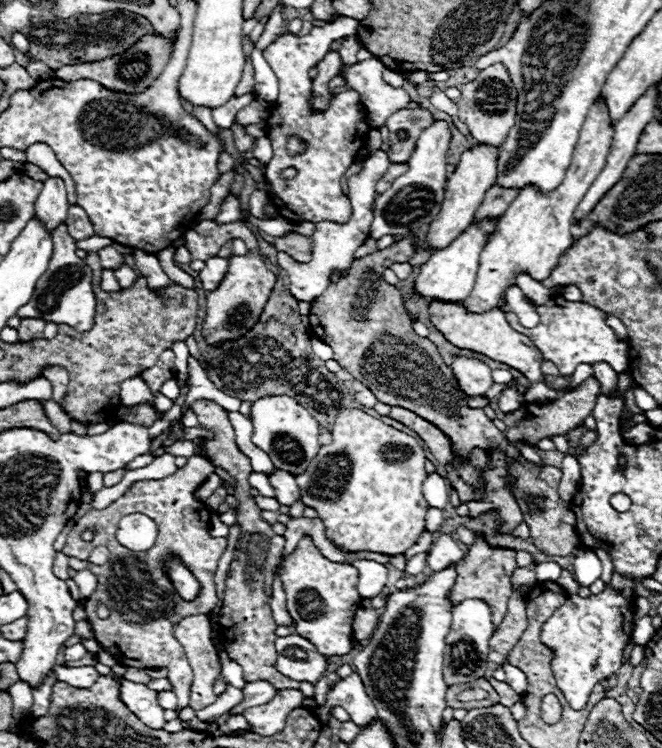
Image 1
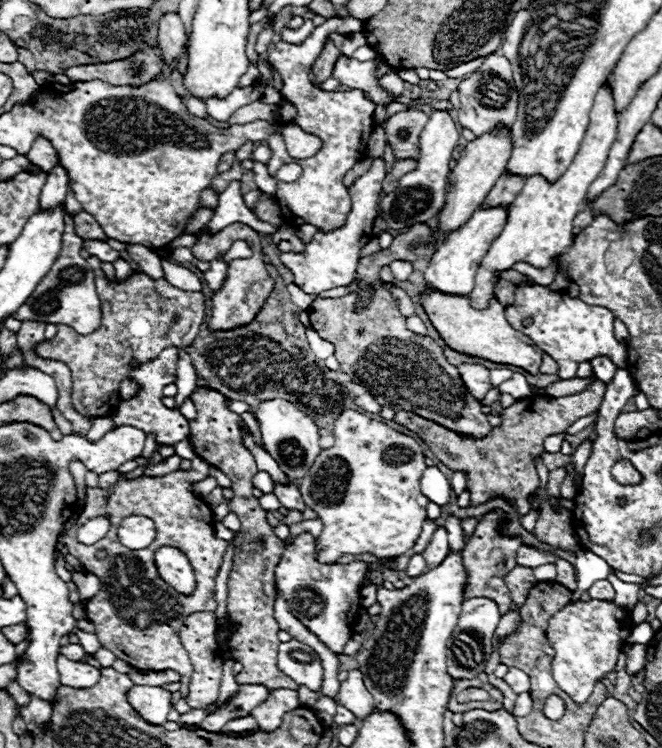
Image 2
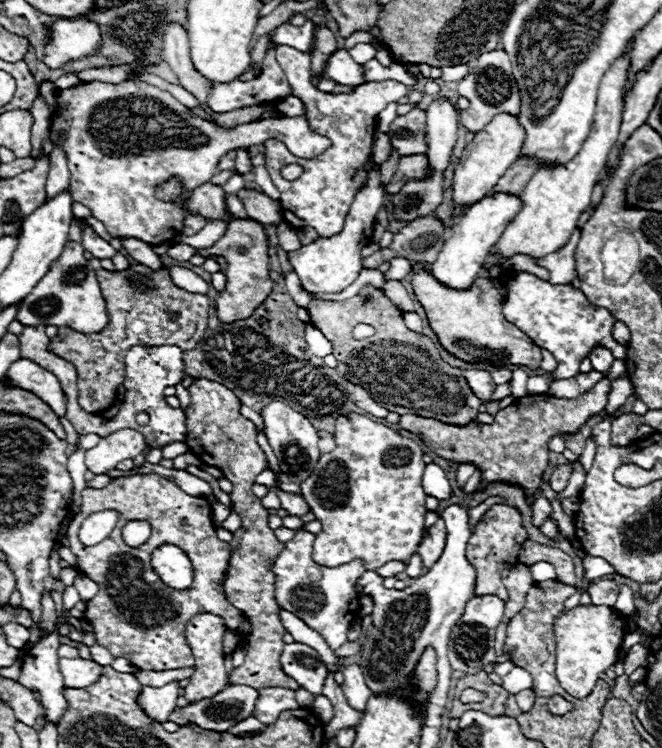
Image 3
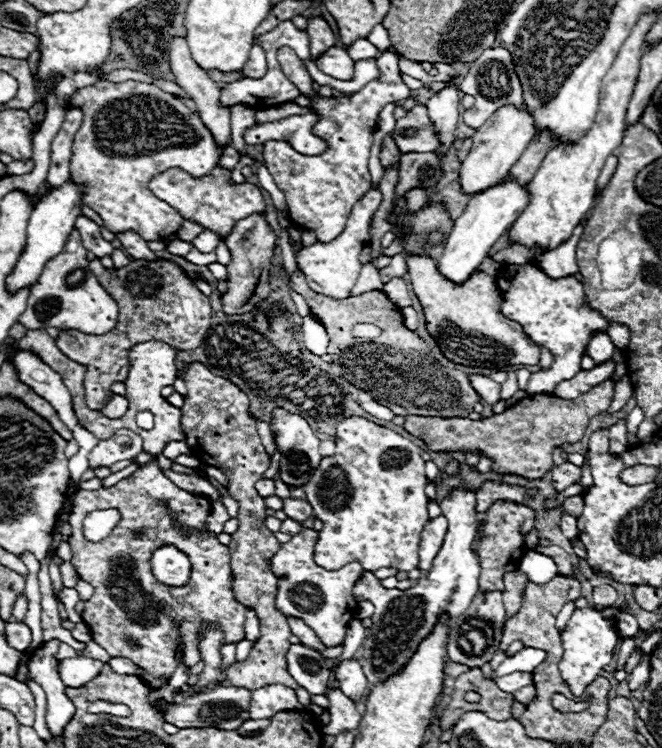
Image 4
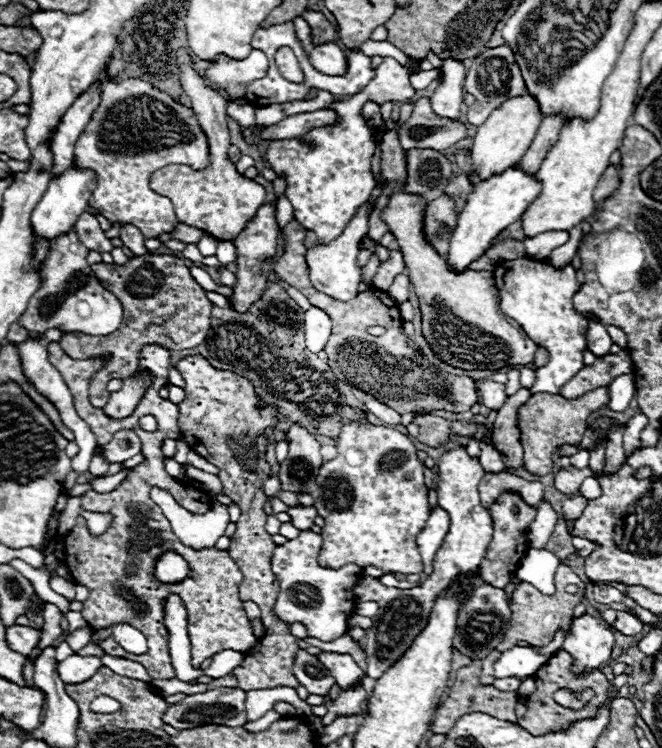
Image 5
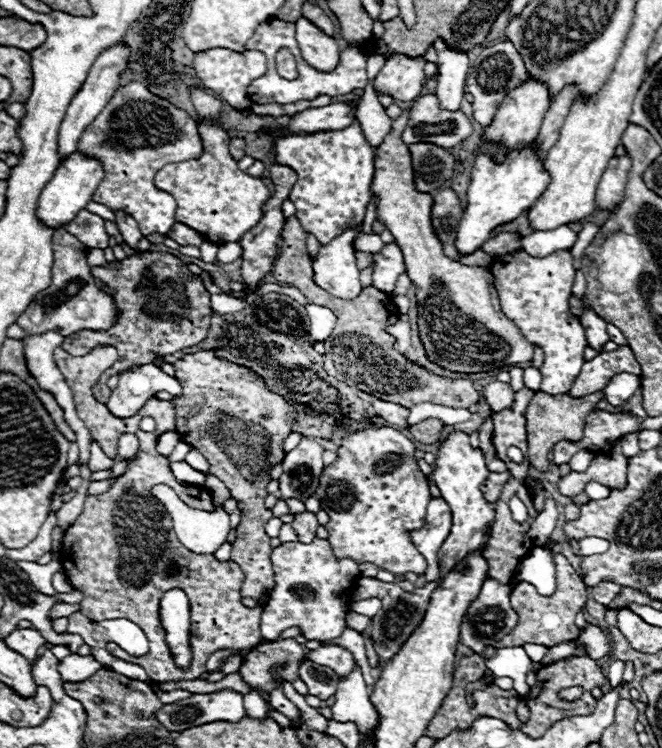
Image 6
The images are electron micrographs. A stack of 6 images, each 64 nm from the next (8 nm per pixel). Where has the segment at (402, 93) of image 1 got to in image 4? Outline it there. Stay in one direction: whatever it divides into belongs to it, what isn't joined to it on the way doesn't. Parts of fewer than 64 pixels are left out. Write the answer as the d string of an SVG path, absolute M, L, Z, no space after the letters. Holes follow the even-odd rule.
M332 46L328 52L324 52L324 56L320 56L316 60L316 66L338 80L350 80L354 76L354 60L348 56L348 52L344 48Z

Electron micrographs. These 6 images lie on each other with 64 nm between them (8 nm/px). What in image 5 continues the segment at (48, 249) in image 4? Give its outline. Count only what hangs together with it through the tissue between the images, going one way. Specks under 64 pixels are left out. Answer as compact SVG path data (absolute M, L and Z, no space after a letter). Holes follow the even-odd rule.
M74 166L70 170L64 172L64 176L50 180L50 186L46 188L46 194L40 198L38 206L34 208L34 214L30 218L30 226L34 230L34 234L38 234L38 238L52 242L62 234L68 234L74 226L74 222L78 220L78 214L86 212L88 208L88 198L92 196L92 190L96 188L96 178L92 170L84 170L84 172L76 172Z

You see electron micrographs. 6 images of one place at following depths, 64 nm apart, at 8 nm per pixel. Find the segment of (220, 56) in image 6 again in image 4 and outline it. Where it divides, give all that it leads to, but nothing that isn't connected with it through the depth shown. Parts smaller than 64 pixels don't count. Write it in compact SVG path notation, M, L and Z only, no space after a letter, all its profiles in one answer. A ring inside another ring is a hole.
M252 46L250 50L250 58L246 62L246 66L242 68L242 76L244 78L262 78L266 72L266 56L264 56L264 50L262 46Z

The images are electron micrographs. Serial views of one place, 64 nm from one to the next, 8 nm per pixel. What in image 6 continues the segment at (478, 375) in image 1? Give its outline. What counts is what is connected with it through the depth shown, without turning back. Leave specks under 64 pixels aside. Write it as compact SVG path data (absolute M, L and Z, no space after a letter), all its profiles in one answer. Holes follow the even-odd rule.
M498 380L486 384L482 396L484 396L484 400L486 400L486 404L490 406L492 412L504 410L514 402L514 392L510 390L510 386L504 384L504 382L498 382Z

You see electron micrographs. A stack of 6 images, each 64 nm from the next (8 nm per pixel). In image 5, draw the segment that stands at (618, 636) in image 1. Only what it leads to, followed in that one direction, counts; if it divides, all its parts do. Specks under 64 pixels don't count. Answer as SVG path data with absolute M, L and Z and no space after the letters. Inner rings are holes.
M588 612L574 618L562 648L572 656L572 672L586 674L608 664L614 648L614 630Z

